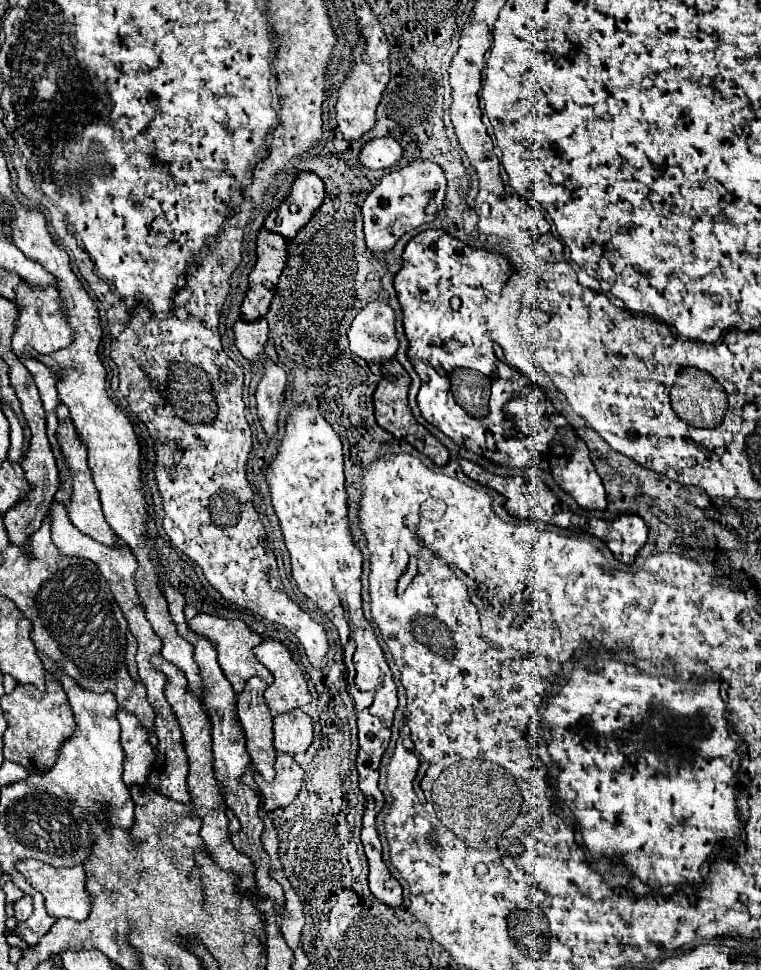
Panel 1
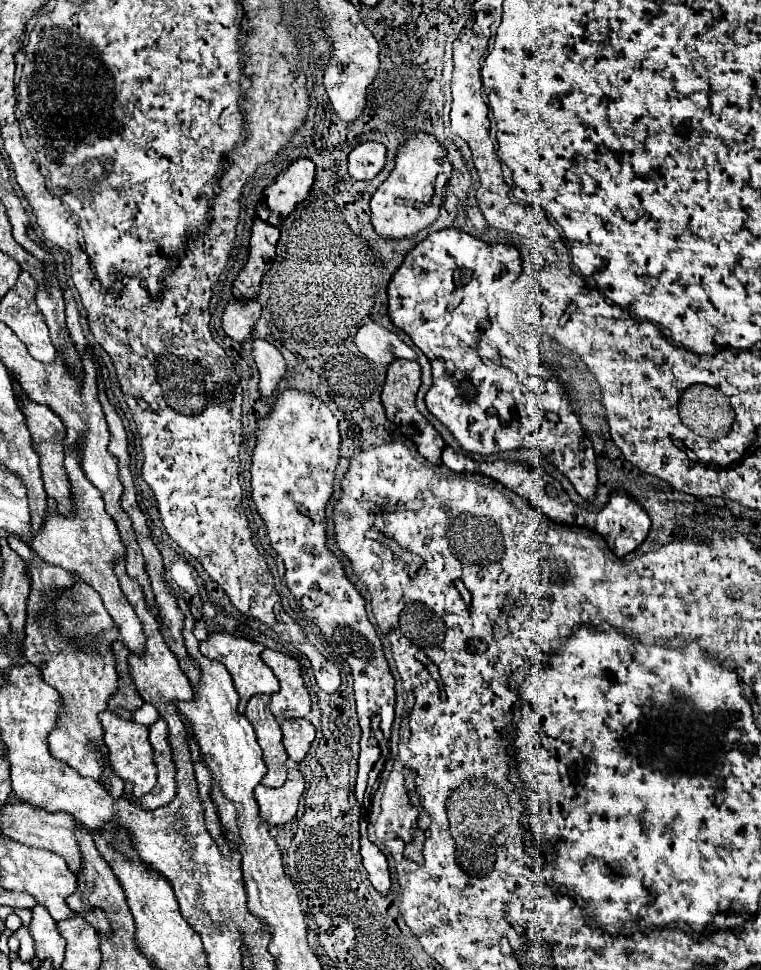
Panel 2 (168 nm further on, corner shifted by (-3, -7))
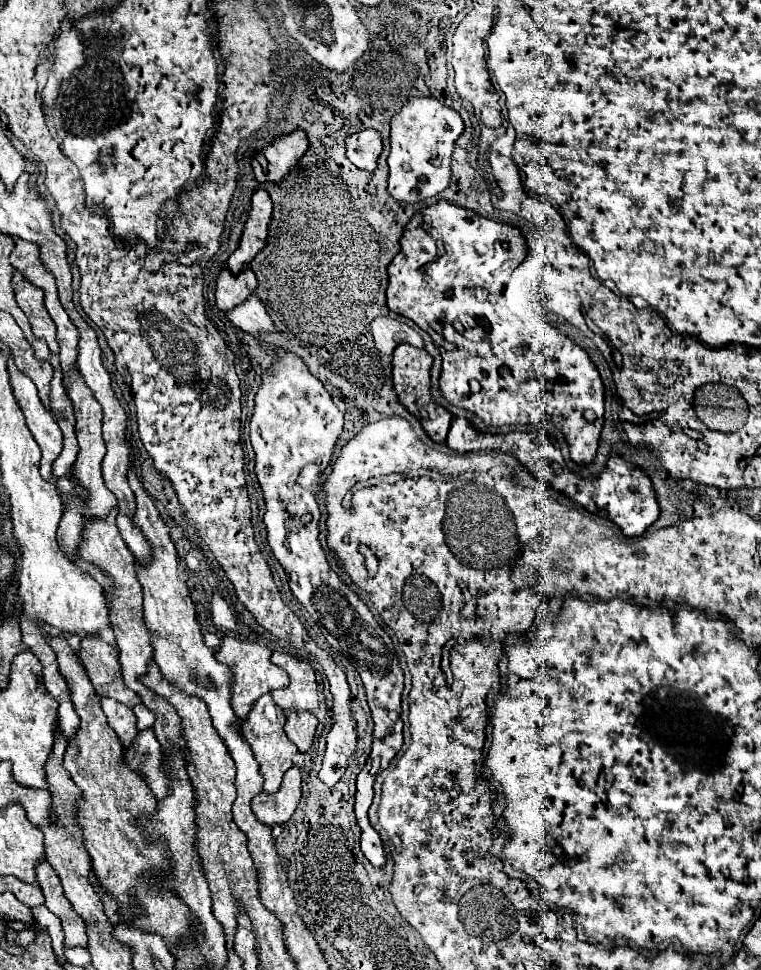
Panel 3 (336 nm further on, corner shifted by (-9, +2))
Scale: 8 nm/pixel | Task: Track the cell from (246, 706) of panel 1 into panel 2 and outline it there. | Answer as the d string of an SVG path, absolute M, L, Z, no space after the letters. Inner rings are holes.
M267 694L253 696L245 708L245 716L255 728L257 742L263 750L263 760L267 766L267 774L263 776L261 784L269 788L283 786L287 780L287 768L283 764L287 760L287 752L281 742L281 728L269 710L269 696Z

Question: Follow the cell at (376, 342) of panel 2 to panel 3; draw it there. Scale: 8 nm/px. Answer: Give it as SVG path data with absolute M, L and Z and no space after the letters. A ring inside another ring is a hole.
M377 317L371 323L371 333L375 337L375 347L385 355L391 355L393 349L401 343L409 343L413 347L423 347L421 335L403 321L393 317Z

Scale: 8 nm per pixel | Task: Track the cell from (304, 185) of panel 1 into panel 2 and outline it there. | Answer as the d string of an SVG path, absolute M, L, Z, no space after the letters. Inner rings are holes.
M299 158L277 180L265 188L263 202L257 206L257 216L271 226L281 226L285 216L301 204L315 184L315 164L307 158Z

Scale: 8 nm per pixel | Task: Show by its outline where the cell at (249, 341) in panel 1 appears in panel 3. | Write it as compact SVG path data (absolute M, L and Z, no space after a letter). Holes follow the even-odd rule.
M227 267L219 271L217 281L215 281L215 301L221 311L229 311L243 303L257 287L255 273L245 267L239 275L233 275Z

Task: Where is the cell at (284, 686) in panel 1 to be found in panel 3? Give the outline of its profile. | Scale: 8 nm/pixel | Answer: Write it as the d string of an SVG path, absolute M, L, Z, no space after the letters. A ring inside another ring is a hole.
M273 653L271 661L285 669L289 675L289 687L271 691L271 697L275 705L283 709L283 713L289 711L315 711L319 705L319 691L315 683L315 671L309 663L297 661L287 653Z

